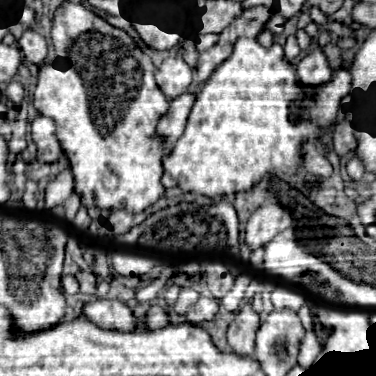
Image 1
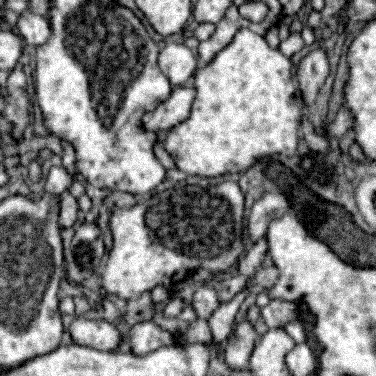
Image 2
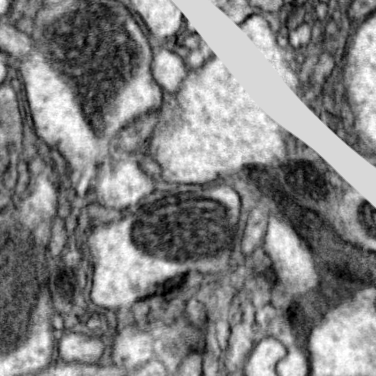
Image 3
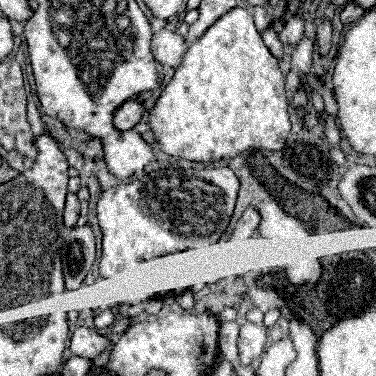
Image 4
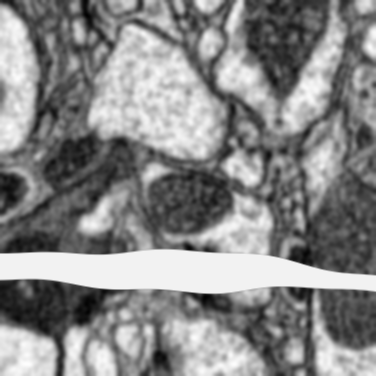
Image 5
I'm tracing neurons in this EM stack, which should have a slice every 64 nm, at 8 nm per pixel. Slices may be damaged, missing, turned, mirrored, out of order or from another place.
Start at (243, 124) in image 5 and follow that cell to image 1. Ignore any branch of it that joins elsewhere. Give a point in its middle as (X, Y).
(172, 126)

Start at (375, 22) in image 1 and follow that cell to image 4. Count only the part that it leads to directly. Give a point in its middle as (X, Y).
(351, 15)

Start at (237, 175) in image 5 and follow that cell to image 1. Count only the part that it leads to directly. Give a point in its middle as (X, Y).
(99, 91)

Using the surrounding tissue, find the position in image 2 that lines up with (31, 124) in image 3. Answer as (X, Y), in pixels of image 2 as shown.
(39, 114)

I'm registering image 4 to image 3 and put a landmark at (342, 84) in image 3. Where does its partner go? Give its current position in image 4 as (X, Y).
(334, 84)

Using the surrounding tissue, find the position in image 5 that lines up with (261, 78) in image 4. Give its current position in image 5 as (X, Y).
(111, 81)

